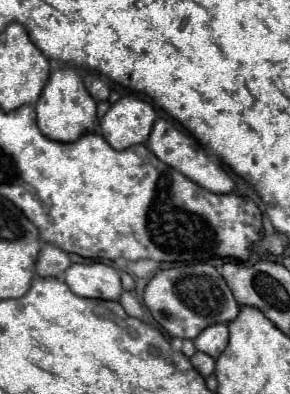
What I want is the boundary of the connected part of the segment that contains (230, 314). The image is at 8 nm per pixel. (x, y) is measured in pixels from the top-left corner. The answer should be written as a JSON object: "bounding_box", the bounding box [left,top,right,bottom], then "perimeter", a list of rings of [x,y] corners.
{"bounding_box":[144,264,240,340],"perimeter":[[[192,264],[158,272],[144,290],[144,304],[162,330],[166,330],[172,338],[186,340],[194,340],[208,326],[232,322],[240,312],[228,284],[210,264]]]}

